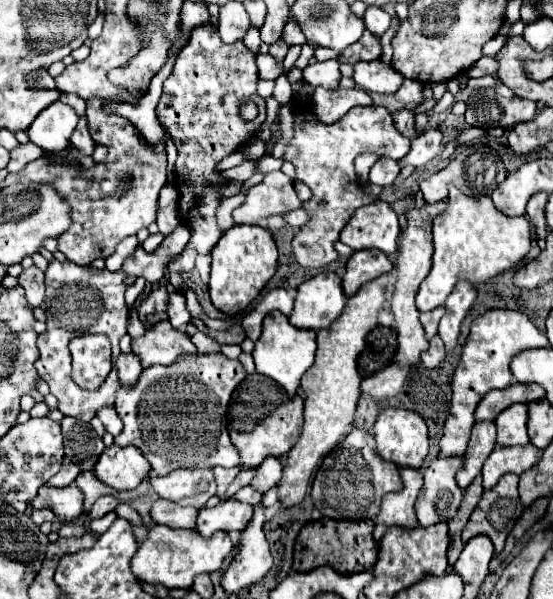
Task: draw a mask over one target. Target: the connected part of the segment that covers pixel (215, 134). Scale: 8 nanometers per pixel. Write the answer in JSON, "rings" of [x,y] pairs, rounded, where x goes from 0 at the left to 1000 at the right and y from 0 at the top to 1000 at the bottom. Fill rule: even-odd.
{"rings":[[[367,40],[367,43],[349,47],[338,77],[320,93],[309,127],[295,140],[295,160],[284,174],[284,197],[288,197],[298,224],[320,244],[320,270],[316,270],[316,294],[320,294],[316,311],[324,317],[320,341],[324,341],[327,367],[338,371],[338,381],[345,384],[345,397],[342,397],[335,417],[306,441],[306,454],[345,454],[353,447],[353,431],[360,424],[378,424],[382,414],[392,407],[396,394],[403,391],[403,384],[392,374],[389,354],[392,354],[392,344],[400,341],[400,334],[407,331],[403,314],[418,304],[407,301],[389,277],[403,264],[410,264],[414,257],[421,257],[436,244],[443,244],[454,230],[461,230],[468,210],[479,204],[479,164],[472,164],[465,157],[465,134],[468,134],[468,124],[465,124],[461,90],[439,70],[425,70],[425,73],[400,70],[392,47],[385,40]],[[439,167],[454,167],[465,174],[468,194],[461,200],[436,197],[436,170]]]}

